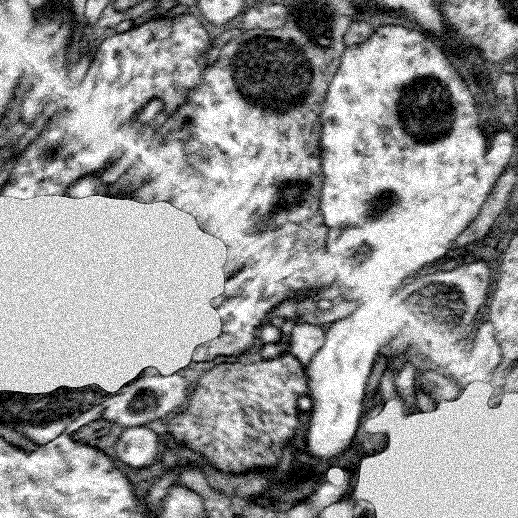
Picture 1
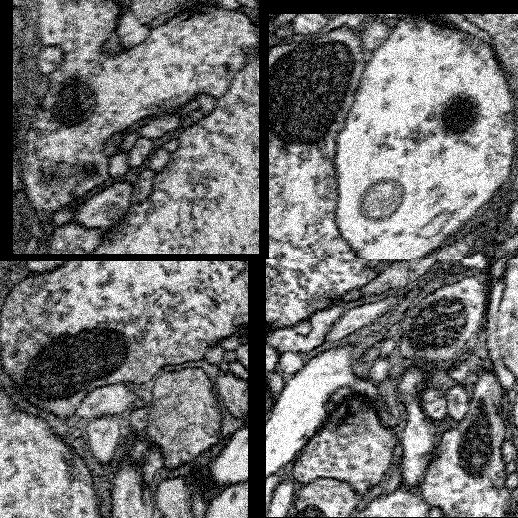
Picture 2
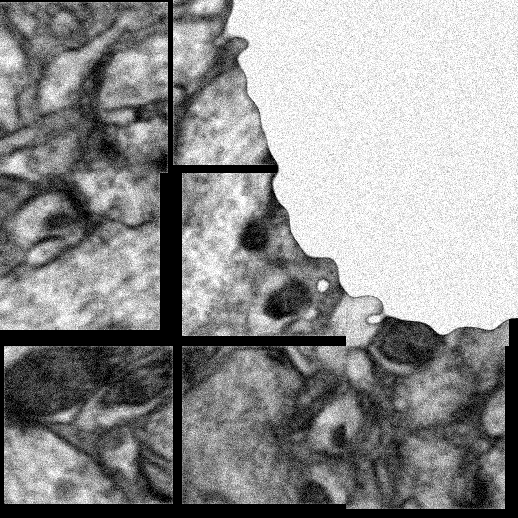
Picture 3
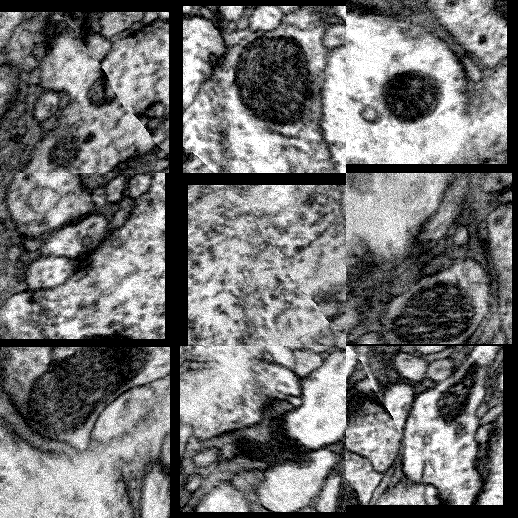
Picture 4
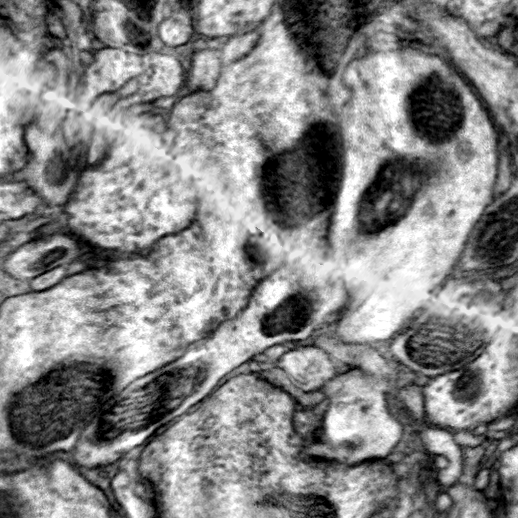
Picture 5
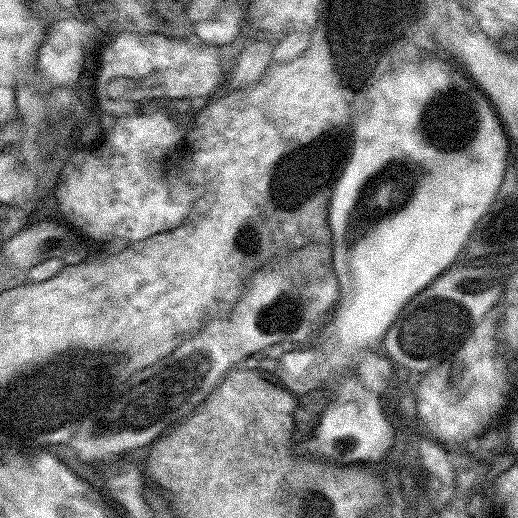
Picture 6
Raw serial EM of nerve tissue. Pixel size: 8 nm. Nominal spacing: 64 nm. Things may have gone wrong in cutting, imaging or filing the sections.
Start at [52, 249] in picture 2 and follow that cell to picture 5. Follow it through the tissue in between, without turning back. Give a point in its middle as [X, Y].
[42, 282]

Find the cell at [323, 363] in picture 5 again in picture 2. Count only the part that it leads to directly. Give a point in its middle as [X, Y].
[288, 364]

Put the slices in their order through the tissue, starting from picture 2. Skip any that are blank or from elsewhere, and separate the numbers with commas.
2, 4, 1, 3, 6, 5

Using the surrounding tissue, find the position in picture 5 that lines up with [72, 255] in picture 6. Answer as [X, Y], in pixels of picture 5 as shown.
[79, 263]

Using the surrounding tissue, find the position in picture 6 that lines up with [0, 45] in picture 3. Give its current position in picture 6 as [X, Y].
[4, 7]

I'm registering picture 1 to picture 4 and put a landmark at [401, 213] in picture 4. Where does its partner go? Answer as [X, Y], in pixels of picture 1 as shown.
[422, 221]

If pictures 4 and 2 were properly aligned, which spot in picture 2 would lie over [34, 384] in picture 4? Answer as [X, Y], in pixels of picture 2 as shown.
[26, 362]

